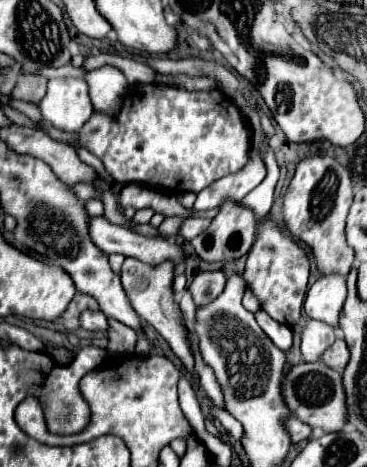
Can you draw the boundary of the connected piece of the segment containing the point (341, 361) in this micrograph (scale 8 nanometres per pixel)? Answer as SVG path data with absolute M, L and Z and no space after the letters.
M337 339L323 355L321 355L321 363L325 363L327 367L335 369L335 371L343 371L343 367L349 361L349 349L347 343L343 339Z

